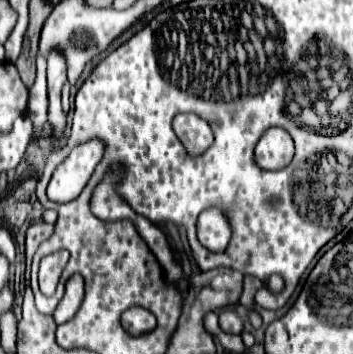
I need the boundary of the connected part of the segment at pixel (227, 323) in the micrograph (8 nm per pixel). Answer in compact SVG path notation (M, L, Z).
M218 312L220 316L220 328L230 334L242 334L244 322L236 312Z

